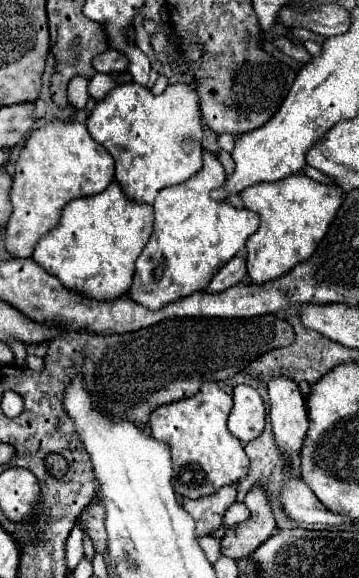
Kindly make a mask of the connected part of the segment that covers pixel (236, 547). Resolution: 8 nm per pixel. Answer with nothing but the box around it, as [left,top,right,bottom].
[221,485,279,559]

